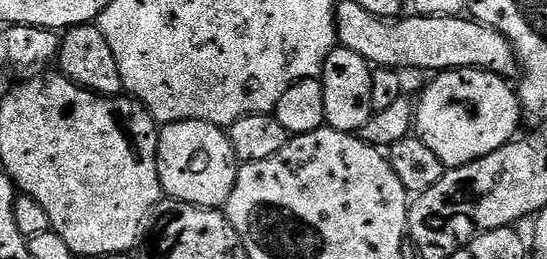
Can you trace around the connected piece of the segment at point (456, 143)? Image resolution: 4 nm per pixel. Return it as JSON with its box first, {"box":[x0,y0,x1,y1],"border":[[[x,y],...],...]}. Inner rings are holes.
{"box":[414,68,525,169],"border":[[[452,68],[438,73],[432,80],[435,81],[424,90],[423,98],[417,102],[414,131],[418,139],[423,140],[437,158],[441,158],[444,169],[460,168],[477,158],[485,158],[485,154],[493,154],[493,150],[516,139],[520,131],[519,119],[525,116],[525,109],[518,91],[512,85],[510,88],[504,77],[481,68]]]}

